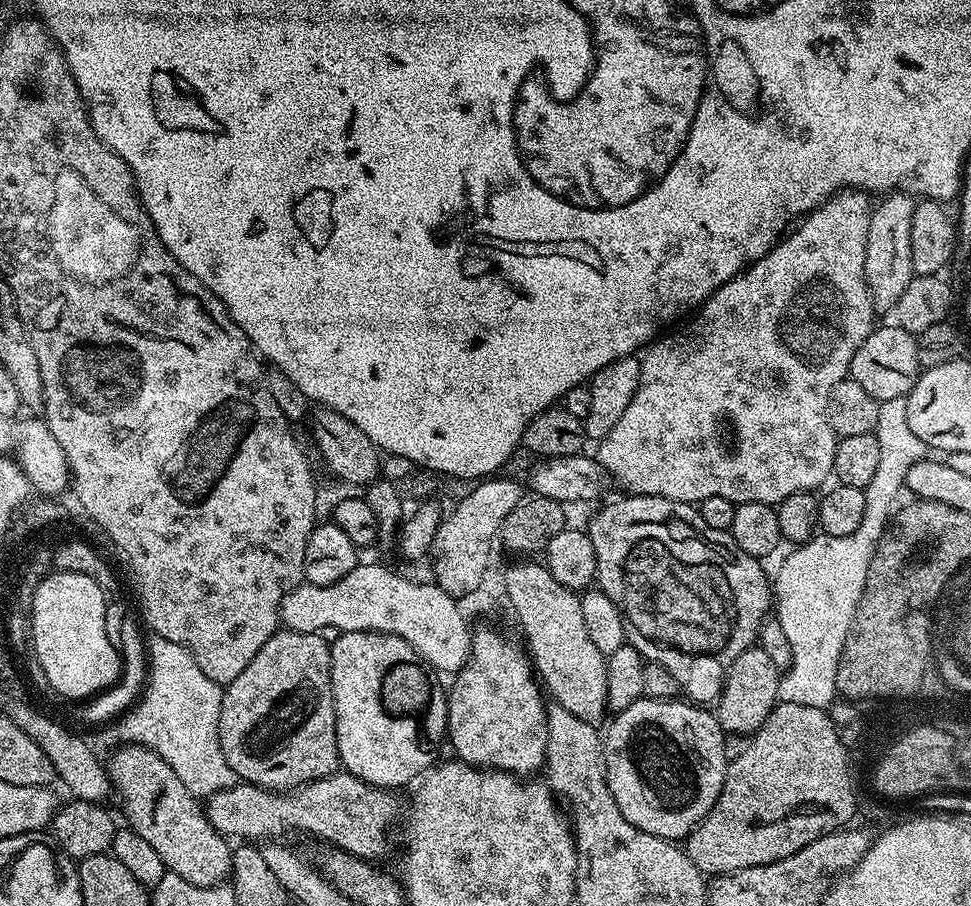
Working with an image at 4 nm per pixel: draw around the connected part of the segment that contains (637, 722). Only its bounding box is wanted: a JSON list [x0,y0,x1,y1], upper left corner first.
[603,698,730,842]

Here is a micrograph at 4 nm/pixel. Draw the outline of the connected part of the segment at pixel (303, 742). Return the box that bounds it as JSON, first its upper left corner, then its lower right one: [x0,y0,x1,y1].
[218,631,341,792]

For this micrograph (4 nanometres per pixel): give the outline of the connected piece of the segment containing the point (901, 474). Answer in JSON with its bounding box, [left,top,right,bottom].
[774,397,926,709]

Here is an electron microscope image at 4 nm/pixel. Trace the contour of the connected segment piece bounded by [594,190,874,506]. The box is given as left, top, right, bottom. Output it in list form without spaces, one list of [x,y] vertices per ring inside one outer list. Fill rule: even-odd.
[[[841,190],[828,197],[820,207],[803,217],[762,259],[754,261],[740,275],[714,290],[714,294],[700,305],[695,315],[684,322],[689,324],[681,323],[672,330],[677,332],[669,331],[648,345],[640,360],[640,385],[634,394],[634,402],[626,406],[626,414],[622,414],[618,426],[614,426],[614,430],[610,430],[610,434],[606,434],[606,438],[599,441],[597,448],[600,449],[594,452],[595,459],[607,475],[613,481],[616,479],[625,488],[625,493],[634,496],[661,496],[690,505],[717,496],[730,498],[736,505],[762,502],[775,506],[790,498],[790,494],[816,490],[824,479],[832,476],[838,437],[828,421],[830,390],[834,390],[834,386],[838,386],[838,382],[845,380],[851,373],[854,354],[858,354],[858,346],[866,342],[874,327],[874,305],[864,273],[866,238],[874,207],[873,201],[868,200],[871,200],[869,193],[859,190]]]

